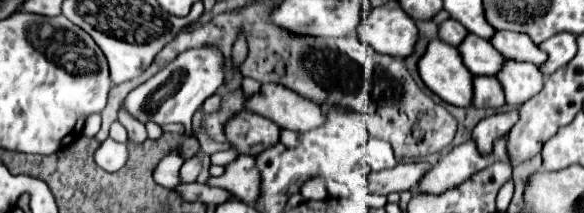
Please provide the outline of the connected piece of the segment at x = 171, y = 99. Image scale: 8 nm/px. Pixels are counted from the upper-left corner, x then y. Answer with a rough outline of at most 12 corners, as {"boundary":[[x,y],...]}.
{"boundary":[[213,48],[187,50],[125,98],[141,124],[179,122],[223,84]]}

